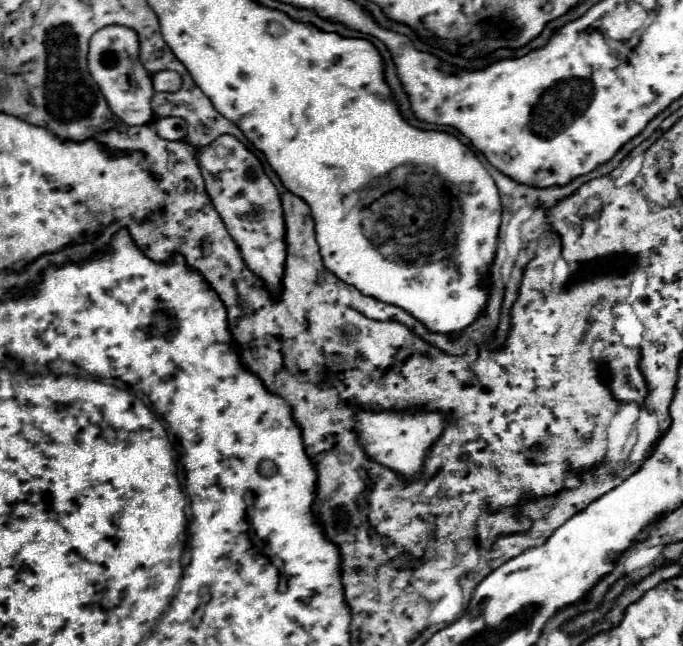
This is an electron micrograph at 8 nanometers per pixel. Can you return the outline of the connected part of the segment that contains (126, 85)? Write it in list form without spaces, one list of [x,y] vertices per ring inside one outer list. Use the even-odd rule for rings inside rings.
[[[106,26],[98,30],[90,40],[88,52],[88,68],[100,92],[104,94],[110,110],[126,124],[126,126],[142,126],[150,124],[150,98],[154,94],[152,80],[140,60],[136,60],[136,80],[132,80],[132,36],[138,36],[132,28],[126,26]]]

